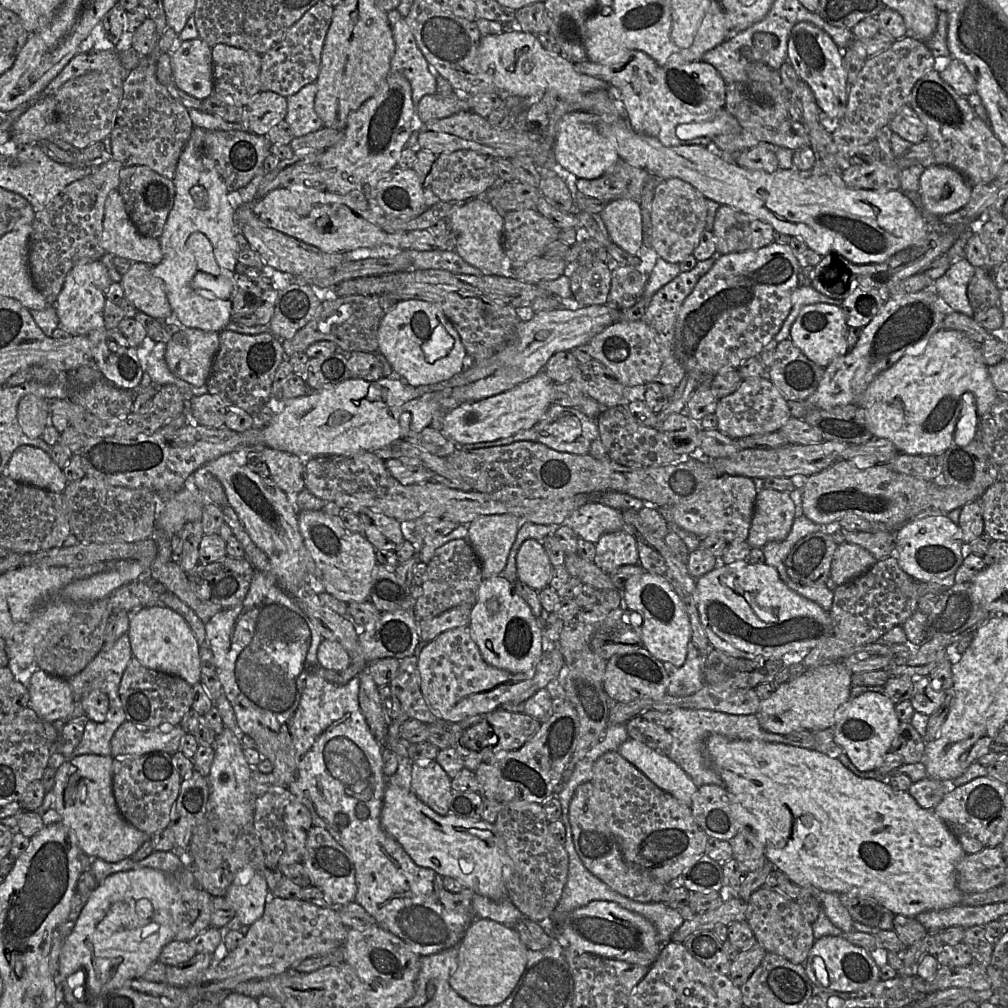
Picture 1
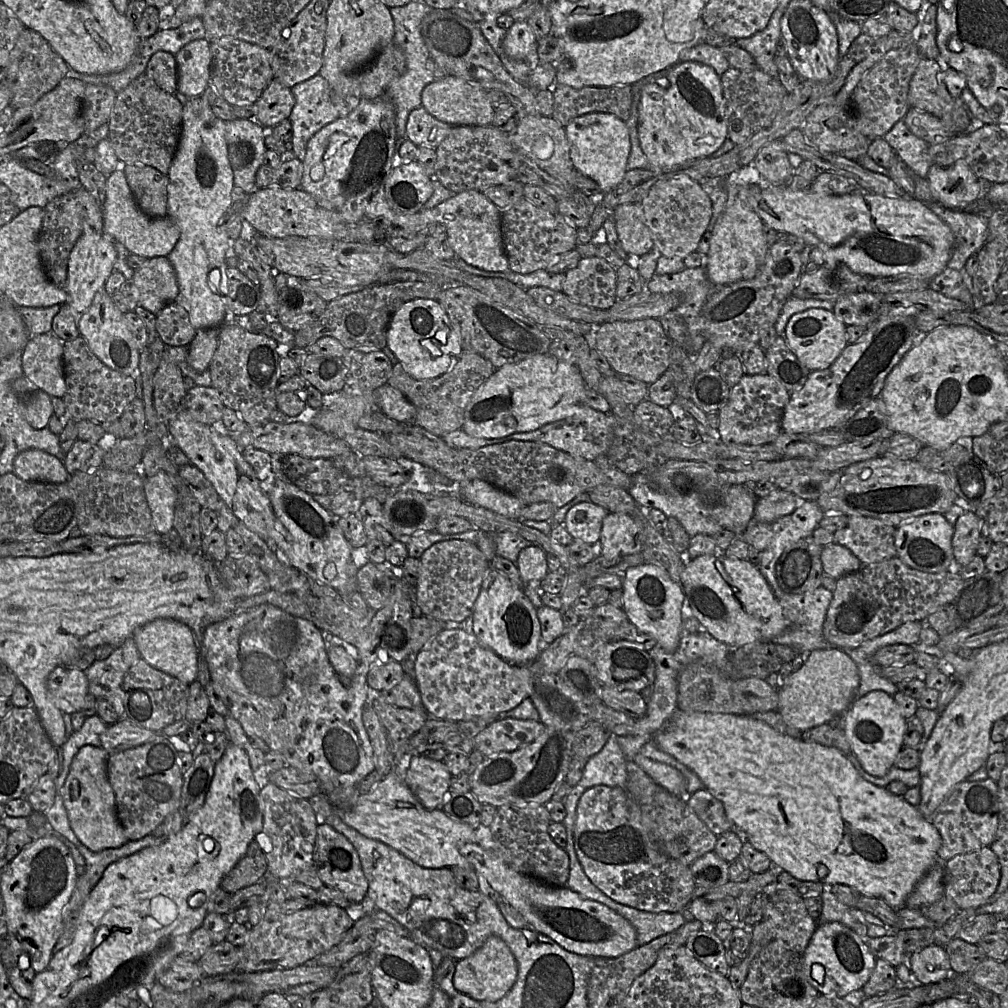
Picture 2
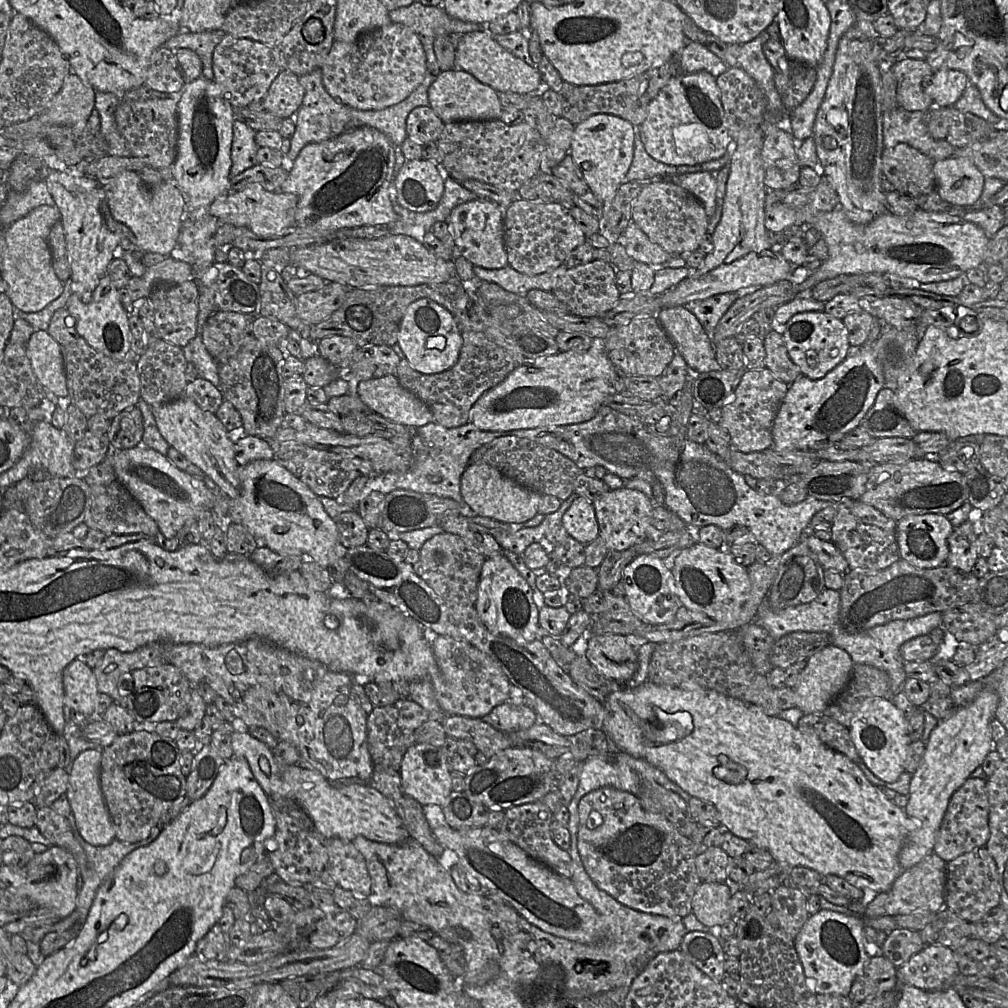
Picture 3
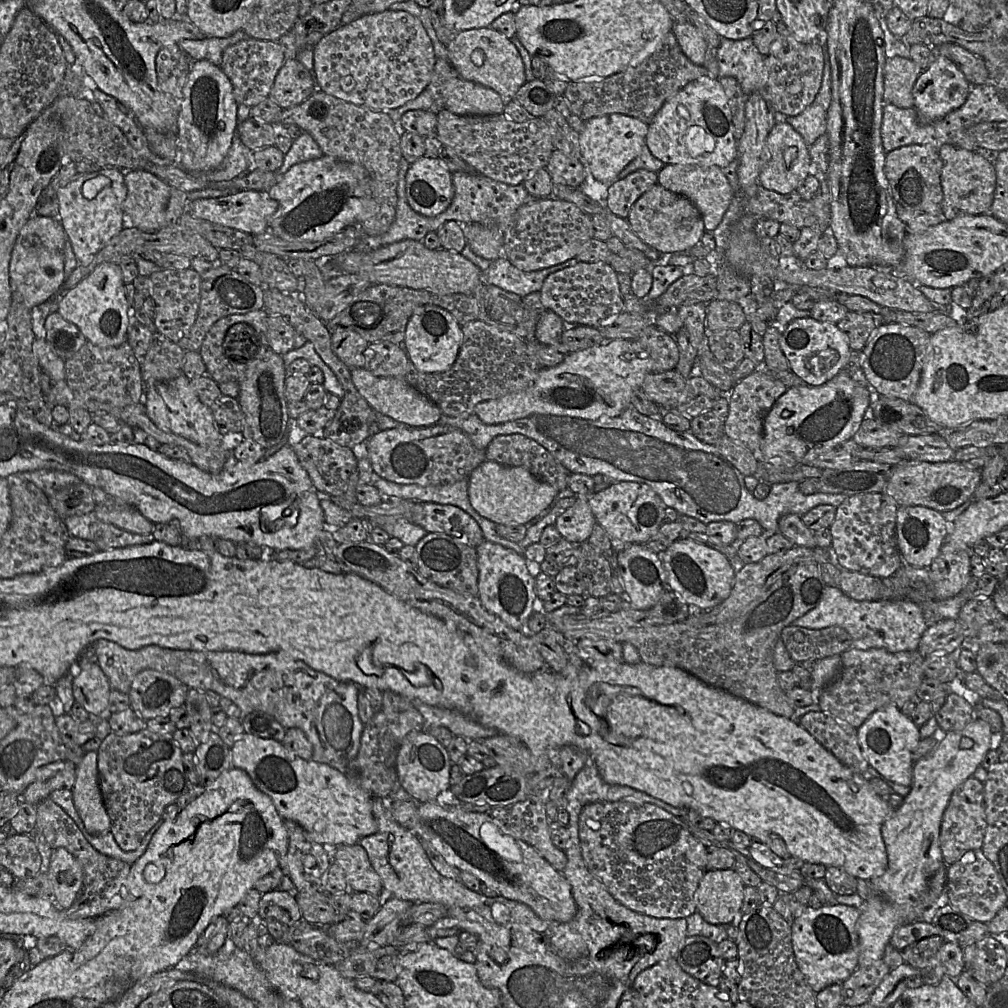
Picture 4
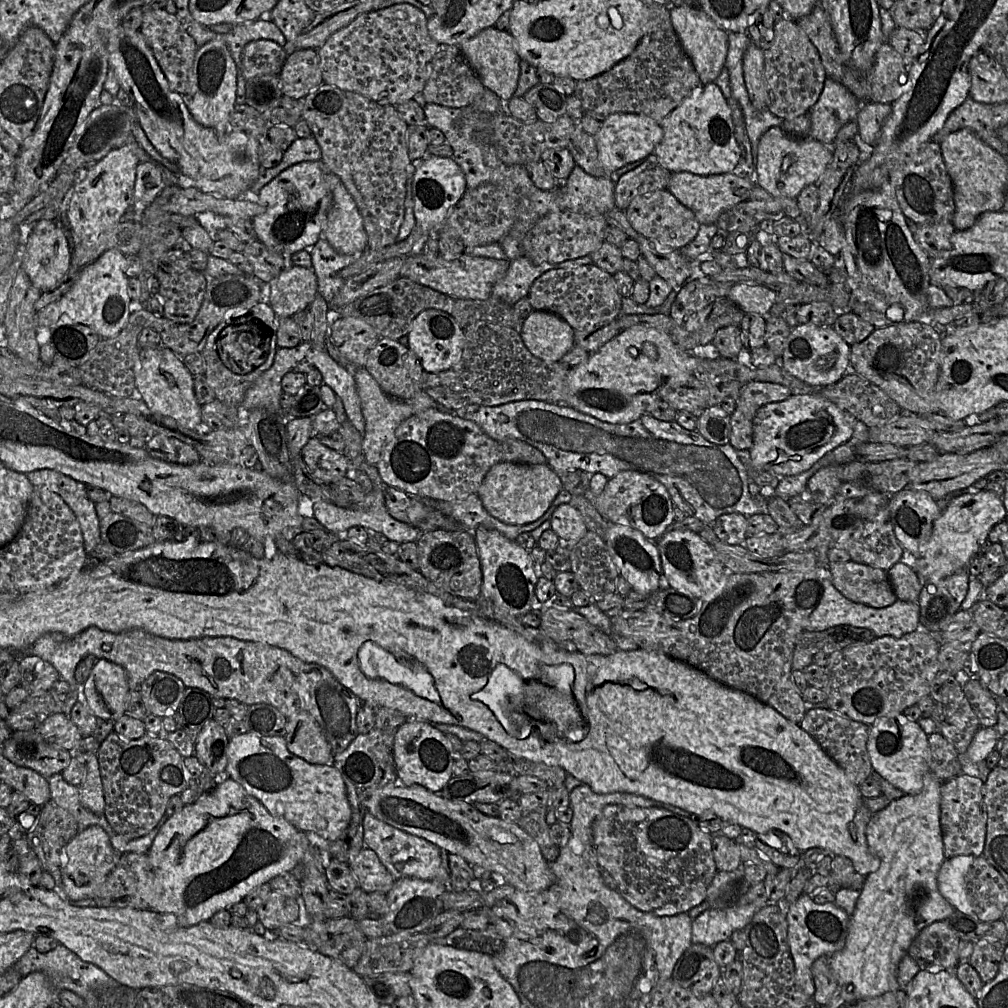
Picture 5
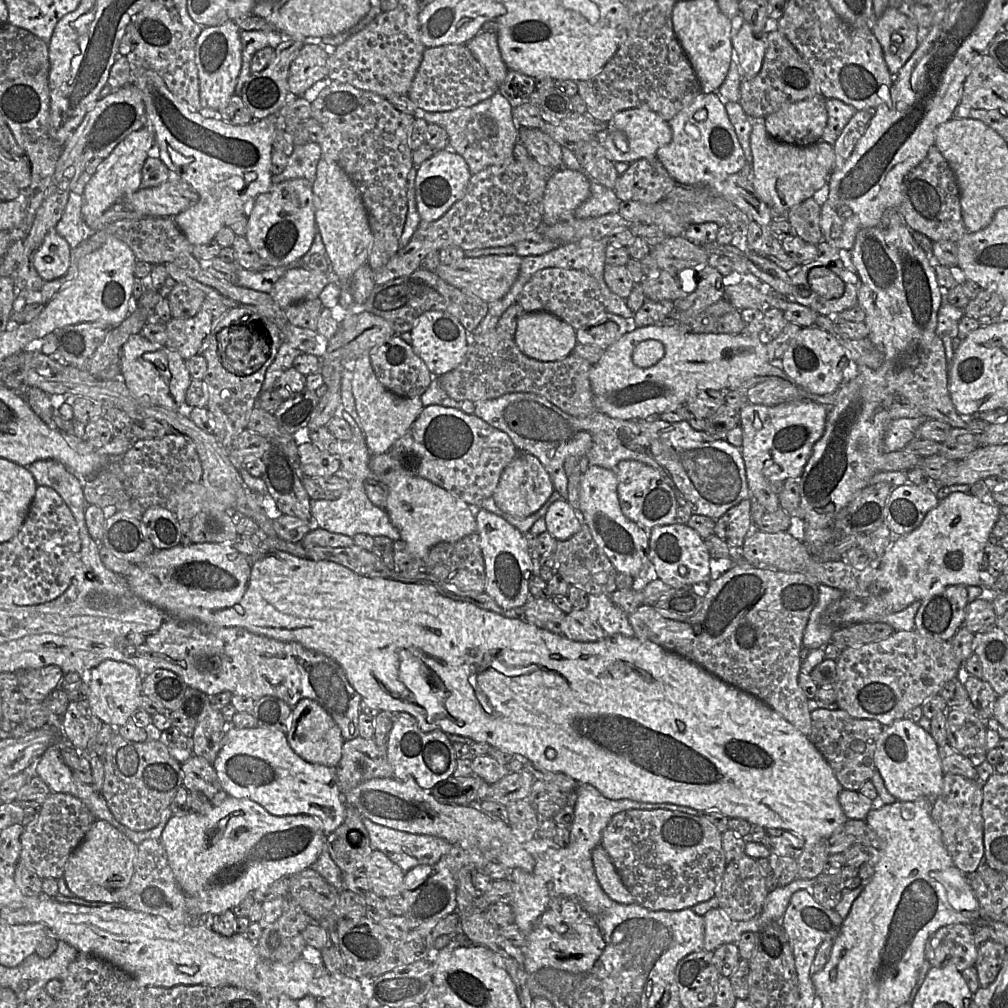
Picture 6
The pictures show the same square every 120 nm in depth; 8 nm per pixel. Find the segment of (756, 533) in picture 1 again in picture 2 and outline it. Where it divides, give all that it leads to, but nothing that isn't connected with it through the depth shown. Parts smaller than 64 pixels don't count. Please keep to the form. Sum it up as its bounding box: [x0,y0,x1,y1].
[754,489,798,523]

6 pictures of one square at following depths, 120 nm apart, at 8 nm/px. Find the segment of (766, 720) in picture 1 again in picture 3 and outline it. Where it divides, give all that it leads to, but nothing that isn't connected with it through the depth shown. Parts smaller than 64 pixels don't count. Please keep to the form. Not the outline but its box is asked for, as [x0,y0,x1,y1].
[795,644,854,714]

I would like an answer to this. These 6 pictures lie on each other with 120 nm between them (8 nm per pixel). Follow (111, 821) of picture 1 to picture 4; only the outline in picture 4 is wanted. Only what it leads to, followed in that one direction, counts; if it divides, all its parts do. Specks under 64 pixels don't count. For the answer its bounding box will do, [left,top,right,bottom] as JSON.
[73,751,111,835]

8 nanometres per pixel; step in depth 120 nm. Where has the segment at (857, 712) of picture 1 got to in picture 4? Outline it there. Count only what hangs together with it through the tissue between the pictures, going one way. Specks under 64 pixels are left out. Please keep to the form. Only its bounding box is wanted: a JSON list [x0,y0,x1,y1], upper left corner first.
[857,705,921,786]

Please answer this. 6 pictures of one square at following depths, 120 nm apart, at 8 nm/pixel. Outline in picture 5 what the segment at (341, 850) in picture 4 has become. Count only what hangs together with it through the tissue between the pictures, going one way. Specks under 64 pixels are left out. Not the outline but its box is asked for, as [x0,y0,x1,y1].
[349,847,395,895]

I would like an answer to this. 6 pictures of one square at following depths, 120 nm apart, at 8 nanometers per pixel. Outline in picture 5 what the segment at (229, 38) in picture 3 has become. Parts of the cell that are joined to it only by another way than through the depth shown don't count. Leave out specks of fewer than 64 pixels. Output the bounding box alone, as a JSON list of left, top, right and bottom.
[242,41,287,81]

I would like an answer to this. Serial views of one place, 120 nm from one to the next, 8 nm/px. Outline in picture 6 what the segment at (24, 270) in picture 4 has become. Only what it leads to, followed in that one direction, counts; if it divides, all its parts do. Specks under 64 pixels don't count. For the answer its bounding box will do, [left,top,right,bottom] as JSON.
[34,230,71,280]

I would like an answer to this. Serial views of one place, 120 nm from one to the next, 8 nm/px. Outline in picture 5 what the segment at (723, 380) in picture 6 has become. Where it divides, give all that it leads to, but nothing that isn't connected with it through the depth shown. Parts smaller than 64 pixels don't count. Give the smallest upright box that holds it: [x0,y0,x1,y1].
[568,326,701,424]

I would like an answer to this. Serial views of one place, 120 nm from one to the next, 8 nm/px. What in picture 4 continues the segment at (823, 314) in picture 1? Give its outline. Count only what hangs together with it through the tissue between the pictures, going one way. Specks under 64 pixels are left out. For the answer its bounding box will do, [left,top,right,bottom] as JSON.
[780,317,851,386]

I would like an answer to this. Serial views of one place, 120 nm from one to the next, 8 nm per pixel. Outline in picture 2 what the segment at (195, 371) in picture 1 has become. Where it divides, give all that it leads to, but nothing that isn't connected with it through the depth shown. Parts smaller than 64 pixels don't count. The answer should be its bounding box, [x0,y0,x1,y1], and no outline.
[188,329,218,372]

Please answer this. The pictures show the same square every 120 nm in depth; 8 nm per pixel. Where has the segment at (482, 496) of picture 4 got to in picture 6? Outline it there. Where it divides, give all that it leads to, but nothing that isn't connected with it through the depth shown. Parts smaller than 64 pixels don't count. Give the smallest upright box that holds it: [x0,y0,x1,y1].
[492,453,553,518]

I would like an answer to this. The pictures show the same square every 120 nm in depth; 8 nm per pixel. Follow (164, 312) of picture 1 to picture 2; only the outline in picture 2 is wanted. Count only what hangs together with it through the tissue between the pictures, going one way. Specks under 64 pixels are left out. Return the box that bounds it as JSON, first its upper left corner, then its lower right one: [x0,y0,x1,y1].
[131,256,179,315]

